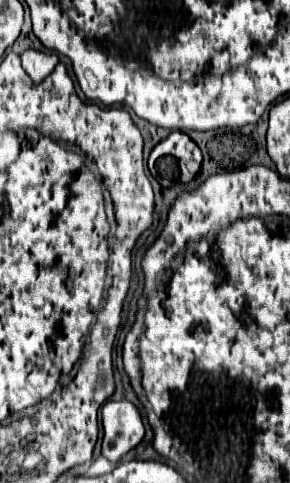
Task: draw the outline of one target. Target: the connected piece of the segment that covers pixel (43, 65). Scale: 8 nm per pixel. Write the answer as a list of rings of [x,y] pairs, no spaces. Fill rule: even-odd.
[[[33,49],[25,51],[21,55],[21,59],[23,59],[23,69],[35,83],[41,83],[43,79],[47,79],[59,63],[55,53],[41,53],[41,51],[33,51]]]

